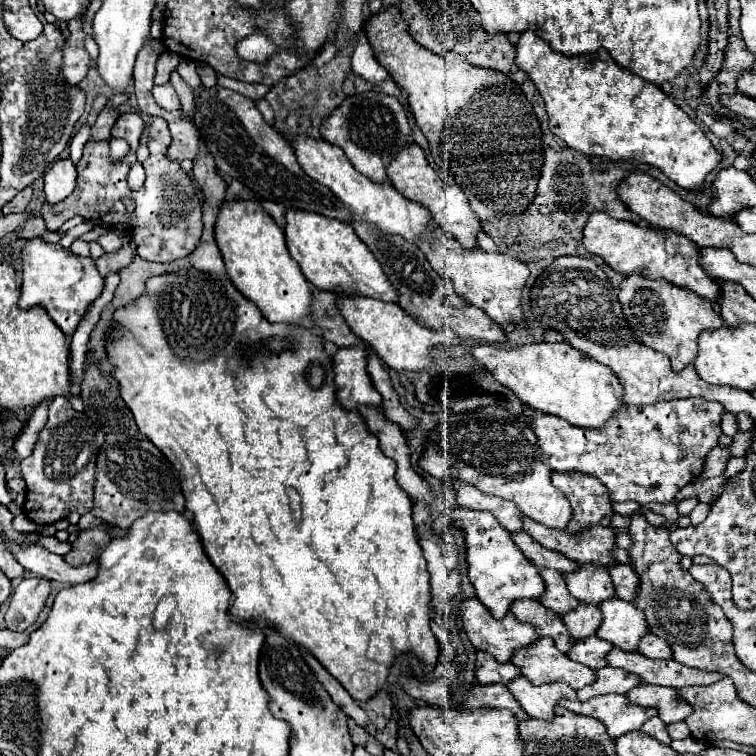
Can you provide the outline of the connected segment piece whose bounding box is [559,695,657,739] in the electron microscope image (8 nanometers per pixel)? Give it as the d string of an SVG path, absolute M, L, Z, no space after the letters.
M599 695L585 703L563 699L559 705L567 707L579 715L587 715L587 717L601 721L613 739L619 735L625 735L627 731L639 731L647 719L657 715L655 709L647 709L647 707L629 703L625 699L625 695Z

